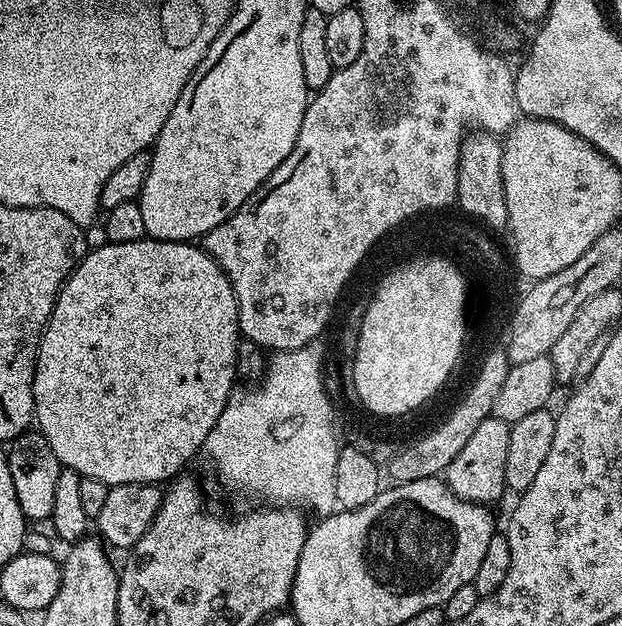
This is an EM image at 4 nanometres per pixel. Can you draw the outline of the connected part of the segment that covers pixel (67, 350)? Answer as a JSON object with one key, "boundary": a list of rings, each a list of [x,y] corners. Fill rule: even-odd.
{"boundary":[[[145,239],[134,243],[109,241],[107,245],[89,249],[60,288],[60,294],[57,295],[54,303],[54,311],[44,327],[40,350],[36,356],[34,421],[38,426],[38,432],[46,439],[46,443],[50,443],[50,451],[58,455],[61,466],[65,469],[73,469],[81,477],[102,479],[102,483],[110,487],[126,483],[160,485],[171,482],[177,475],[183,474],[184,464],[195,453],[197,456],[203,450],[206,435],[214,431],[214,423],[218,423],[218,415],[222,415],[222,407],[226,407],[228,397],[237,384],[236,349],[242,340],[239,310],[230,279],[224,274],[222,267],[218,267],[214,258],[199,244]]]}

